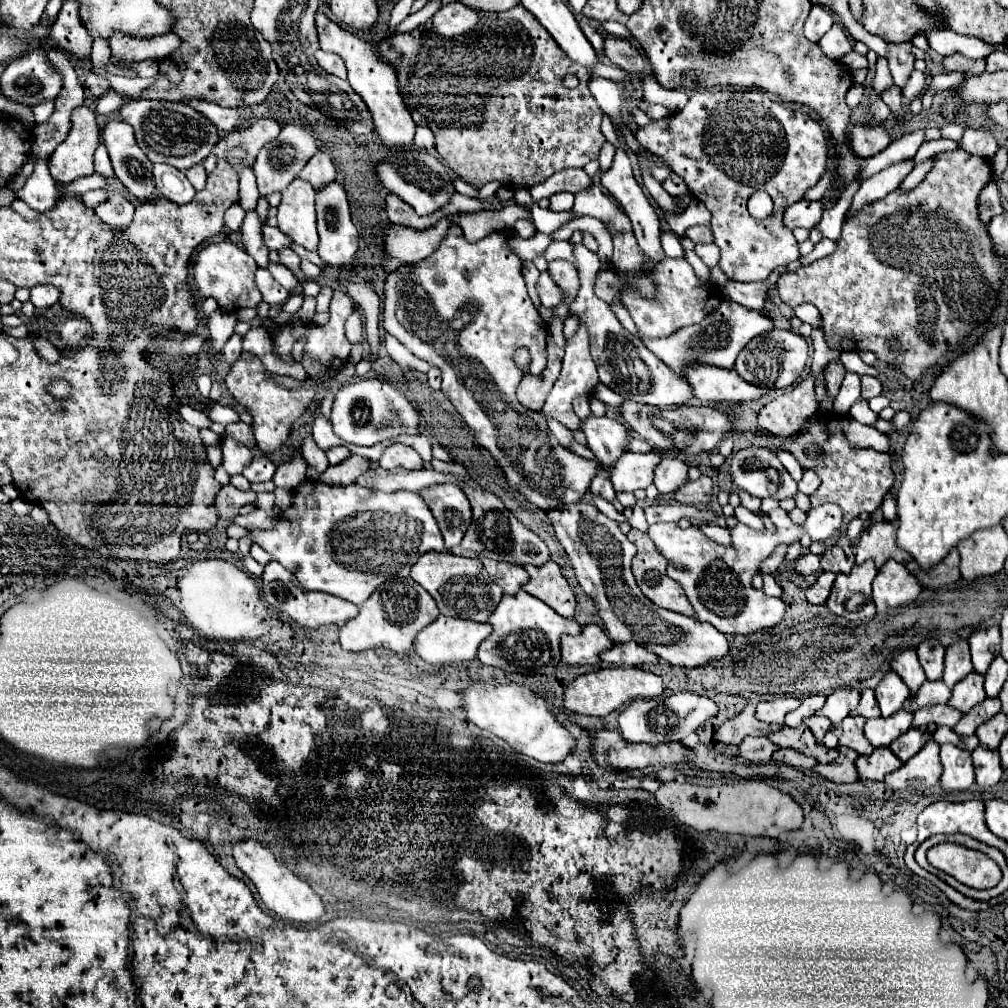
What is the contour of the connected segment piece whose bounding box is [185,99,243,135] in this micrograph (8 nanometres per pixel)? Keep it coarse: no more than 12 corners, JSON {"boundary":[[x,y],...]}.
{"boundary":[[185,99],[227,135],[241,127],[239,109],[225,109],[201,99]]}

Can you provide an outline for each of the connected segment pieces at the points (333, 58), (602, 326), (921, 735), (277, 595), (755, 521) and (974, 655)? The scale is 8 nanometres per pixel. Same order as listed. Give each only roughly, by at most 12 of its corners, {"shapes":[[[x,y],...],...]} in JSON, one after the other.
{"shapes":[[[317,51],[317,63],[331,75],[347,79],[339,55]],[[573,245],[581,289],[569,305],[603,385],[623,399],[691,405],[669,371],[593,293],[597,253]],[[933,725],[911,727],[889,747],[907,761],[931,739]],[[277,561],[261,583],[269,605],[299,625],[343,627],[359,611],[307,591]],[[741,505],[734,509],[739,522],[759,531],[761,518]],[[999,627],[969,637],[975,671],[985,675],[1001,649]]]}

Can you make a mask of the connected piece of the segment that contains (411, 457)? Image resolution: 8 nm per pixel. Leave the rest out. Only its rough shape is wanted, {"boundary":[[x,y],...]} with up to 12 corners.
{"boundary":[[407,445],[385,449],[383,469],[423,469],[419,453]]}

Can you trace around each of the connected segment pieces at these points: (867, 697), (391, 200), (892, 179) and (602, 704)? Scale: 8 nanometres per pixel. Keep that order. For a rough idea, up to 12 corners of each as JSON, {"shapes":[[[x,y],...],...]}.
{"shapes":[[[873,689],[861,691],[851,715],[865,719],[881,715]],[[393,193],[385,199],[391,223],[413,229],[431,227],[443,217],[421,217]],[[913,159],[865,179],[849,213],[897,189],[913,171]],[[637,667],[579,675],[563,705],[605,717],[633,699],[663,693],[659,675]]]}

